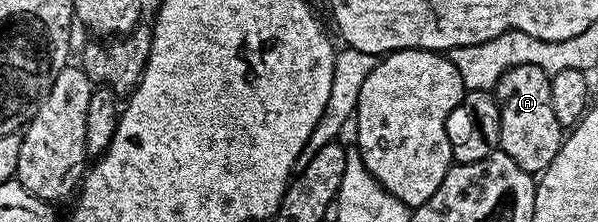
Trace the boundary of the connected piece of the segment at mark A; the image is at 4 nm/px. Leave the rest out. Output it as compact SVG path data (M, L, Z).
M521 64L508 68L500 77L496 86L496 98L500 109L500 137L498 147L520 169L531 173L541 173L556 157L562 147L564 129L556 121L552 110L552 89L550 75L536 65Z

